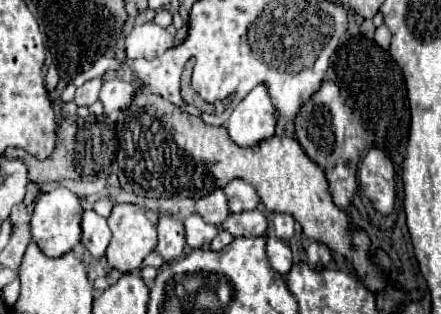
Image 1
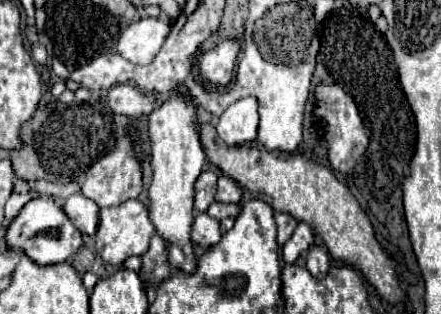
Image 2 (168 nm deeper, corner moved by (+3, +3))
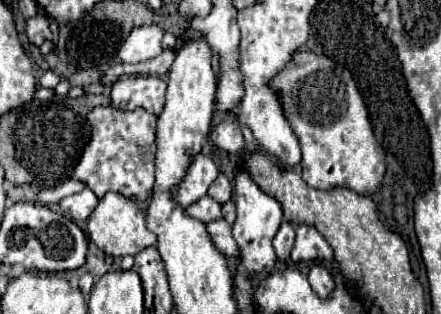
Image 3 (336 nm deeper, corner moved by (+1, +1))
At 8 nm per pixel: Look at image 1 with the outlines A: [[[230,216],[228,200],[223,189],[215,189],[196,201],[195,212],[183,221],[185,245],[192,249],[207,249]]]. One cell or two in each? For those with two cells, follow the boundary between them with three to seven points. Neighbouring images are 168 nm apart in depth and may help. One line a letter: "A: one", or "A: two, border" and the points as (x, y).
A: two, border (194, 212), (205, 221), (213, 223), (219, 228)

